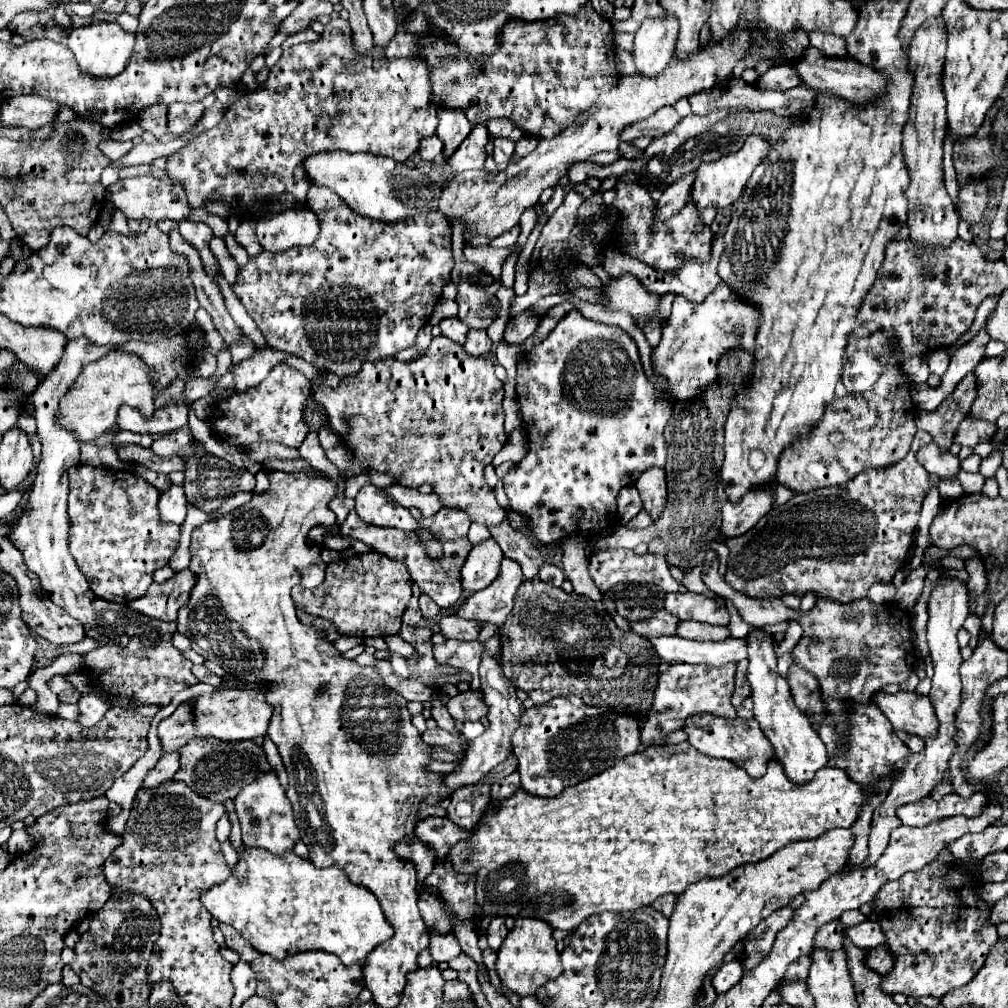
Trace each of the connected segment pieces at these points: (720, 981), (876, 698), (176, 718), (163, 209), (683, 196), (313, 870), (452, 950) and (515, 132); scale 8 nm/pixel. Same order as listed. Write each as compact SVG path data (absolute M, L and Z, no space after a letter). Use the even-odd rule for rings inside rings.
M731 960L727 964L723 964L717 974L713 976L713 988L715 992L725 992L729 990L733 984L737 984L737 980L743 976L743 968L741 968L741 962L737 960Z
M903 690L895 694L877 692L873 694L873 704L879 706L895 730L903 730L919 738L933 736L933 732L937 732L937 718L933 716L933 706L927 696Z
M181 704L169 718L159 724L161 754L177 752L193 738L193 724L189 724L189 704Z
M153 176L117 180L107 188L107 198L125 214L127 220L149 220L153 226L163 220L185 220L191 210L189 204L185 204L185 190L179 184L173 186L171 182L155 180Z
M693 172L675 180L671 186L667 186L657 202L655 208L655 218L657 220L667 220L671 216L675 216L685 204L687 204L687 196L689 196L689 184L693 184Z
M255 846L247 848L247 878L239 880L237 876L229 876L225 882L201 892L201 904L213 918L233 926L249 944L259 952L271 954L275 960L283 960L297 952L323 950L339 956L343 964L353 964L365 960L377 944L393 936L393 928L377 898L365 886L349 882L349 876L341 868L317 868L311 860L301 858L295 852L275 856Z
M431 936L431 956L435 962L449 962L461 954L461 946L455 936Z
M491 120L491 122L487 124L487 130L489 130L491 136L509 138L509 140L513 140L513 142L517 142L519 138L525 136L525 132L519 130L519 128L517 128L513 122L509 122L509 120Z

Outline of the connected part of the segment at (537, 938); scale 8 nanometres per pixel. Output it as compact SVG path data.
M515 918L513 930L507 934L505 942L501 944L497 952L497 974L501 982L517 992L519 996L529 996L535 994L539 986L543 986L549 980L555 980L563 968L559 962L559 952L555 948L555 938L553 938L553 928L545 924L539 918Z

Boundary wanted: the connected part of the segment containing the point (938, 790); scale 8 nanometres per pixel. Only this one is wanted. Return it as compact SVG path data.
M944 779L940 782L930 793L930 797L934 800L941 800L943 796L951 794L954 792L952 782L950 780Z

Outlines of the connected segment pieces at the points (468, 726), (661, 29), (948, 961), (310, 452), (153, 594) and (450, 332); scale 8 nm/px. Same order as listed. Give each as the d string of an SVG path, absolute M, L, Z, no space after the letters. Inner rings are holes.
M465 722L463 728L461 728L461 732L465 734L467 740L475 740L481 732L485 732L485 726L481 722Z
M649 18L635 34L633 60L637 74L643 78L655 78L673 58L673 40L677 38L677 24L663 18Z
M937 862L885 884L875 894L873 914L879 916L877 922L893 952L893 968L881 982L883 992L889 996L905 992L913 998L941 998L973 980L989 948L997 942L997 926L989 920L993 906L977 892L983 884L977 880L979 876L979 868Z
M309 432L307 440L301 444L299 448L299 456L305 458L313 468L325 472L330 478L338 482L337 494L335 498L343 498L345 496L345 484L339 480L339 471L337 466L325 456L323 448L319 446L319 440L317 440L317 432Z
M185 568L175 572L173 578L157 584L153 582L145 596L129 602L129 606L137 612L143 612L157 620L177 620L177 612L189 602L189 594L197 584L197 576Z
M457 316L441 320L439 328L441 328L441 334L443 334L443 336L451 338L451 340L457 342L457 344L465 344L465 336L467 336L469 328L467 328L467 324L463 324Z

